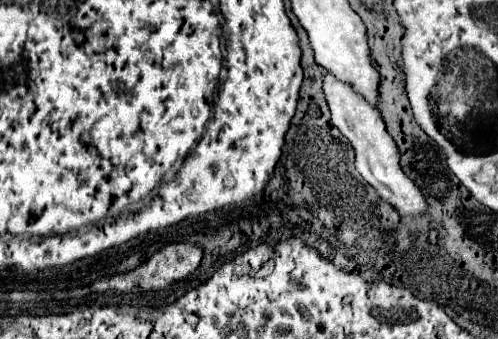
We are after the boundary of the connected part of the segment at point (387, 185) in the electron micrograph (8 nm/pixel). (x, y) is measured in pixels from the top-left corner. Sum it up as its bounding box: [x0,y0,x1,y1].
[324,73,428,217]

